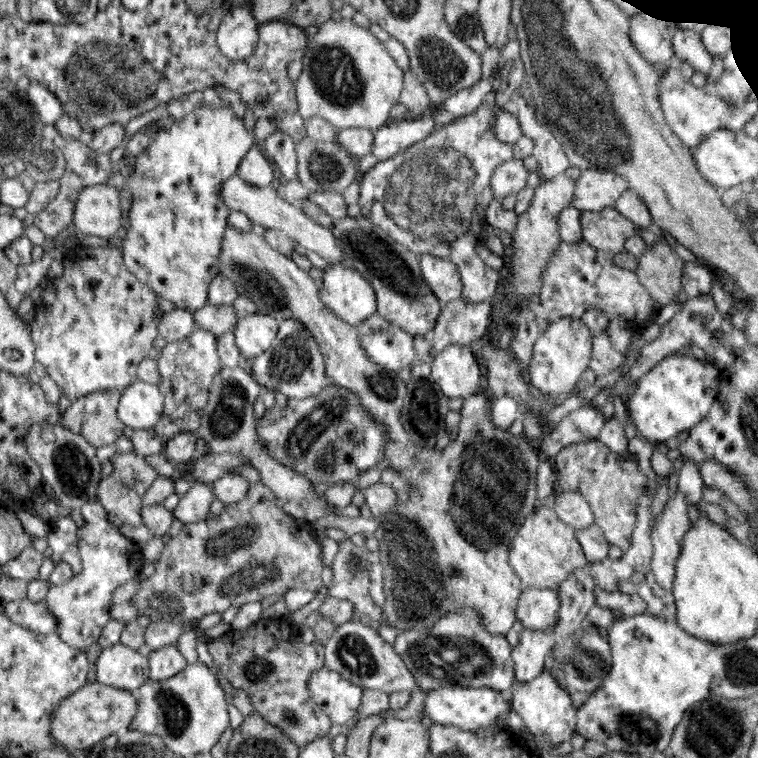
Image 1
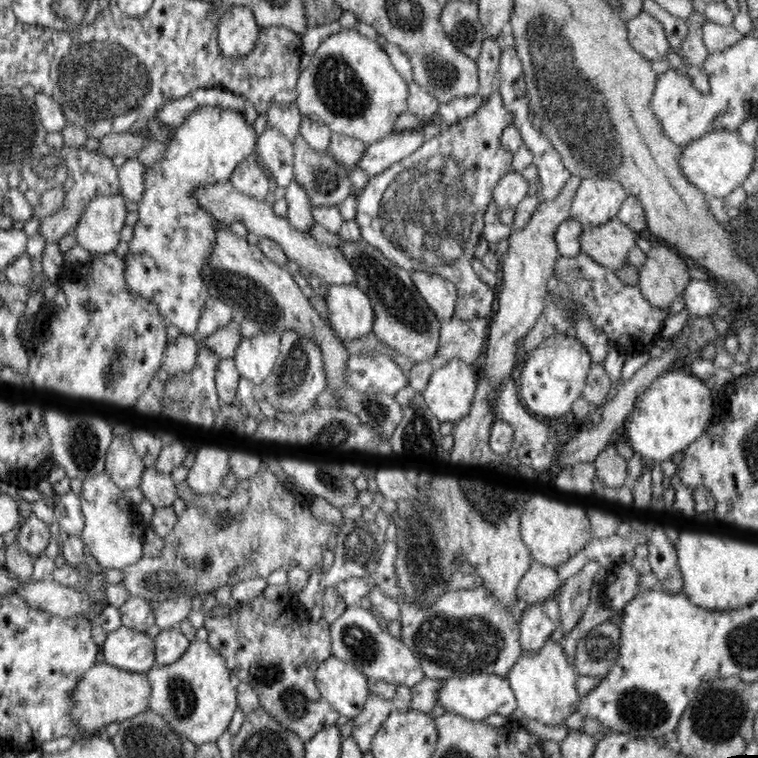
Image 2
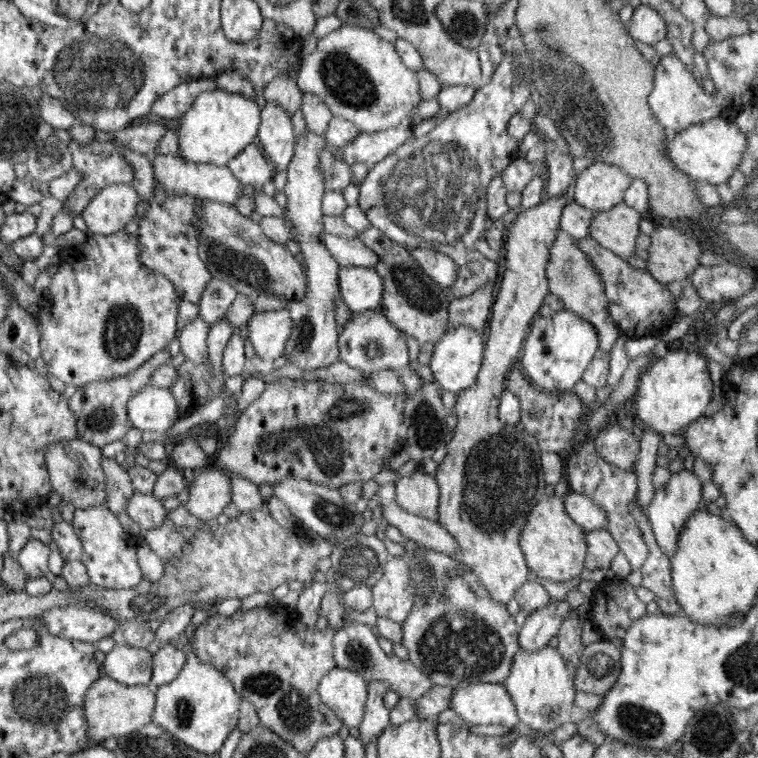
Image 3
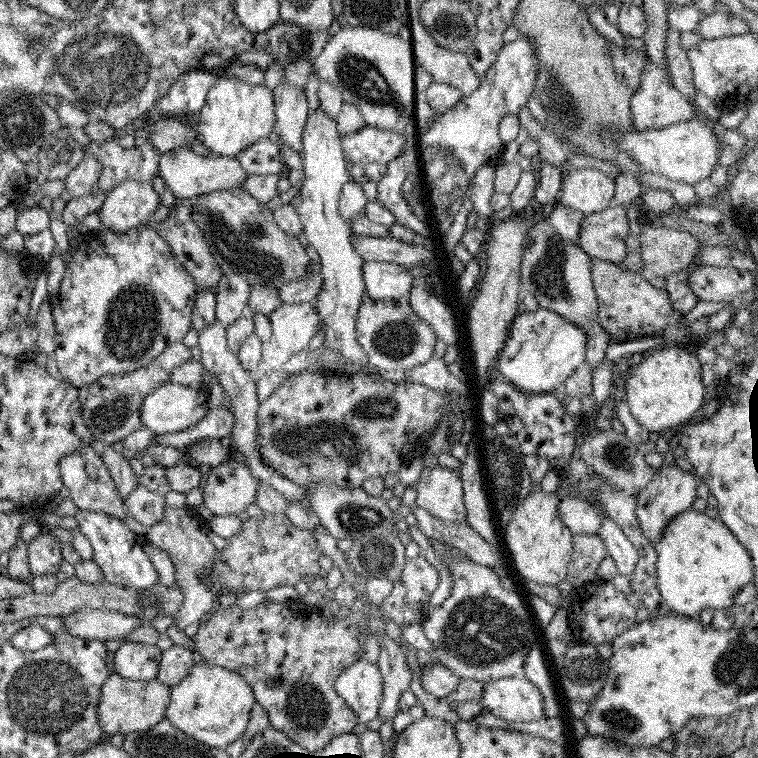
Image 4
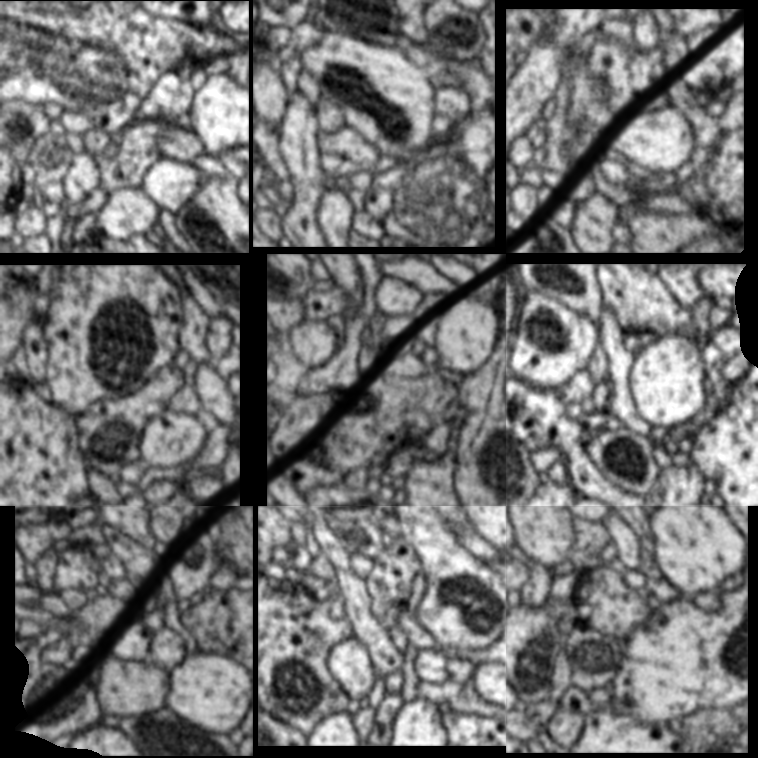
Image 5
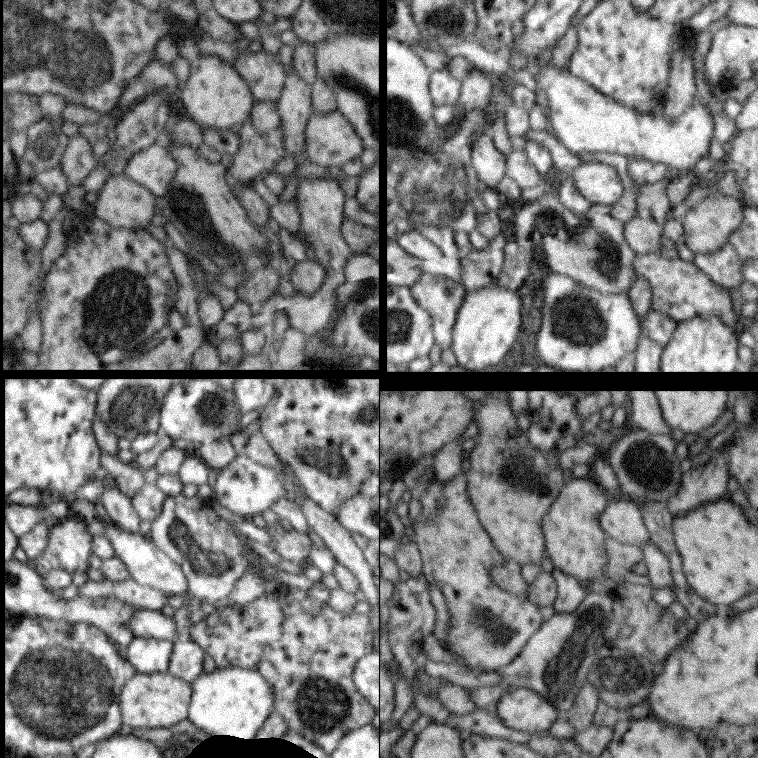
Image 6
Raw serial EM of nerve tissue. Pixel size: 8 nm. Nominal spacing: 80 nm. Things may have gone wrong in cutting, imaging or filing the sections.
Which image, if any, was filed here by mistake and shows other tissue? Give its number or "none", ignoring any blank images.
none

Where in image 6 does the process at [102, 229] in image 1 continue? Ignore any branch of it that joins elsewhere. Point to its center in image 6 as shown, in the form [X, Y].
[122, 202]

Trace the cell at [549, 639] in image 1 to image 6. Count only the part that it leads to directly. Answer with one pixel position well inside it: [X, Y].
[571, 593]

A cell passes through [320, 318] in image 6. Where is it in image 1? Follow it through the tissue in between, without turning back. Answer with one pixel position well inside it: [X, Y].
[254, 334]

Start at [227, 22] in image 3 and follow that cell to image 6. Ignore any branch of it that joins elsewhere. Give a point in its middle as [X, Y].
[235, 0]

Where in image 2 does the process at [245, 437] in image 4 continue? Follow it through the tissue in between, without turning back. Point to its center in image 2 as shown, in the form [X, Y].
[181, 355]

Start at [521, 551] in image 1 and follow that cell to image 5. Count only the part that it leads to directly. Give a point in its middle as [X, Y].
[545, 529]

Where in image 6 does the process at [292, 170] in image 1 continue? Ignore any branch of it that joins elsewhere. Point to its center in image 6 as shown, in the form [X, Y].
[265, 74]

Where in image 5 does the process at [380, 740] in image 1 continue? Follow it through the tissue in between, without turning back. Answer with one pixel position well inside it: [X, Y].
[420, 737]

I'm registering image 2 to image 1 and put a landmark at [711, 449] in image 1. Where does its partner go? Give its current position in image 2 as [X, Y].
[706, 473]

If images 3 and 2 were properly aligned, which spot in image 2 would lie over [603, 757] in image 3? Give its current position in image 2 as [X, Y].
[606, 744]

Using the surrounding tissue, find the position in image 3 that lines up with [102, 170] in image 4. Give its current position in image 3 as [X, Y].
[92, 172]

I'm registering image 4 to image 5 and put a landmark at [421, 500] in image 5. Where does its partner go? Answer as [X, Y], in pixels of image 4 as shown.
[435, 506]

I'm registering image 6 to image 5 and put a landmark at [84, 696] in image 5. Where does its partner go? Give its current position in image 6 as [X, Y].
[101, 710]

